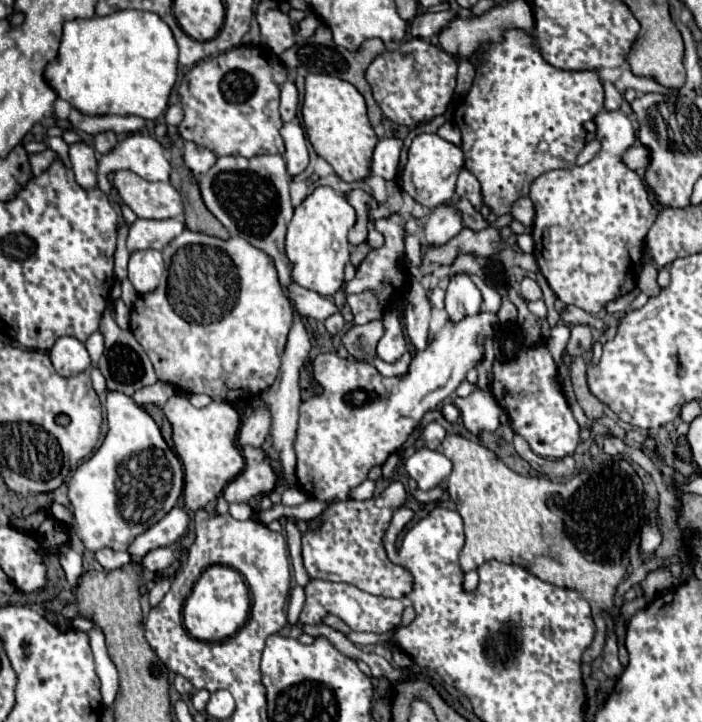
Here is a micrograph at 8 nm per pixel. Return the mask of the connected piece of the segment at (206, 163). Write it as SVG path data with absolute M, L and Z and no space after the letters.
M186 143L184 145L184 163L188 169L192 169L196 175L200 175L200 173L206 173L216 163L216 155L206 147L198 147L196 143Z

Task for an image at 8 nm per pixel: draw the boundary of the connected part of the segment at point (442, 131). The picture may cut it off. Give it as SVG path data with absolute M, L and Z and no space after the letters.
M446 121L446 123L438 129L438 135L440 135L442 139L446 139L446 141L450 141L450 143L454 143L454 145L460 147L460 131L458 131L458 127L456 127L454 123Z

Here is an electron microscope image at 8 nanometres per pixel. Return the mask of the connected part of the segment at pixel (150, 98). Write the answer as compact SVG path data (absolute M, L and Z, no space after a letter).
M116 11L106 17L72 19L64 25L58 61L48 63L46 81L66 99L72 107L86 115L140 115L142 119L156 121L168 109L168 97L176 83L178 45L164 19L150 11Z

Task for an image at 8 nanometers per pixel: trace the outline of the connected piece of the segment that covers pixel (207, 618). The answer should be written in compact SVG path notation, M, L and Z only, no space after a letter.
M220 567L220 571L204 571L200 581L196 581L184 605L184 625L196 639L220 641L234 635L248 619L248 613L250 593L242 575L230 567Z

